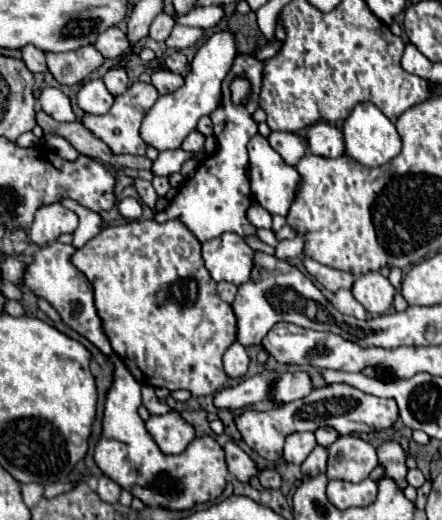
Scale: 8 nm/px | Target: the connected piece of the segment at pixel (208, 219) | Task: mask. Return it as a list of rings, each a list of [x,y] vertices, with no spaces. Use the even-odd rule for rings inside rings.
[[[250,54],[236,56],[236,60],[228,72],[228,78],[222,84],[220,106],[210,114],[210,118],[214,122],[214,136],[218,140],[218,150],[214,154],[210,154],[202,162],[202,168],[198,168],[196,174],[184,182],[184,186],[180,188],[176,198],[162,212],[156,214],[156,218],[154,218],[156,222],[180,218],[200,242],[206,242],[208,238],[216,238],[224,232],[236,232],[242,238],[256,236],[256,228],[246,218],[246,210],[252,204],[246,144],[258,132],[258,124],[254,122],[252,114],[260,108],[258,100],[260,100],[260,88],[262,88],[262,78],[264,78],[264,66],[266,66],[266,62],[258,60],[256,56],[250,56]],[[238,74],[244,74],[252,84],[250,100],[244,106],[232,106],[230,94],[228,94],[228,82]]]

